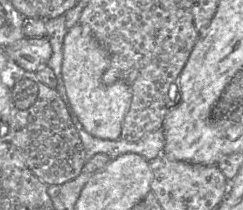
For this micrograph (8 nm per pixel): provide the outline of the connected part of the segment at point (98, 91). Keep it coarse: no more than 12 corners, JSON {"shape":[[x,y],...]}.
{"shape":[[77,23],[63,43],[70,106],[90,135],[119,140],[132,92],[104,84],[107,51]]}

